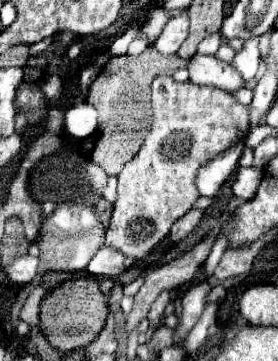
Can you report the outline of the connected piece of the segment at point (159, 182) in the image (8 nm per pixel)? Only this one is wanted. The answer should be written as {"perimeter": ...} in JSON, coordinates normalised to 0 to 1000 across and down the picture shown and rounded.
{"perimeter":[[[572,208],[543,230],[543,291],[550,341],[536,374],[493,429],[428,479],[428,546],[414,557],[399,623],[378,657],[378,679],[428,690],[464,717],[522,717],[608,645],[615,623],[701,568],[701,557],[723,546],[701,518],[709,474],[795,418],[824,413],[838,396],[881,391],[896,374],[888,296],[867,291],[831,258],[781,241],[723,241],[680,224],[637,230],[615,208]]]}

